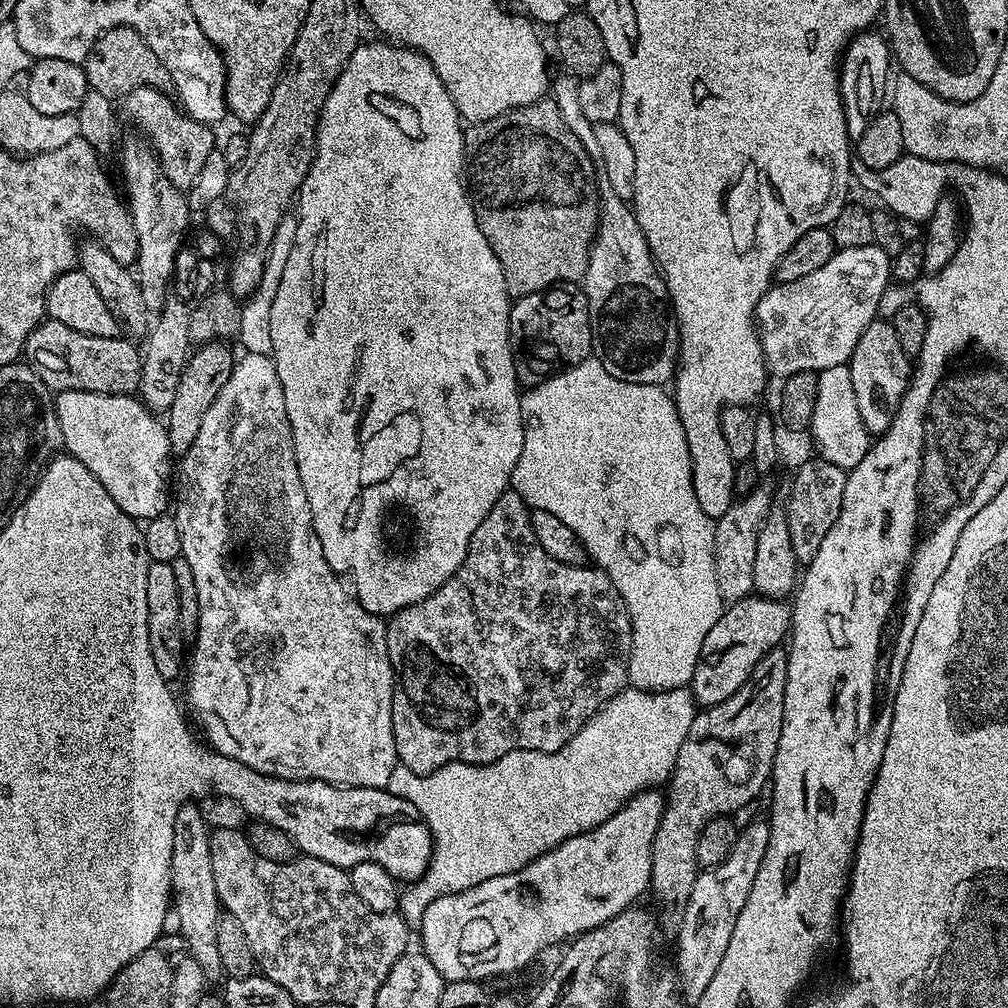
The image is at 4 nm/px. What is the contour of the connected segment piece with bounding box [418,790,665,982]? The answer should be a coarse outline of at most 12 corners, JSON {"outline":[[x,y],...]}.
{"outline":[[645,790],[418,925],[444,981],[484,982],[600,928],[652,883]]}

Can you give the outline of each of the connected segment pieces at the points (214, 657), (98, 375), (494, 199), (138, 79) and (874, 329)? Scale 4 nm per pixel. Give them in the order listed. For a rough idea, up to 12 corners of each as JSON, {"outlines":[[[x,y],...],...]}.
{"outlines":[[[271,355],[183,453],[188,704],[223,756],[387,789],[385,621],[322,554]],[[48,318],[22,356],[53,393],[129,395],[141,353]],[[552,99],[464,128],[509,297],[583,281],[598,168]],[[132,28],[97,36],[82,67],[89,89],[176,90]],[[891,323],[866,326],[847,365],[864,429],[879,438],[913,369]]]}

